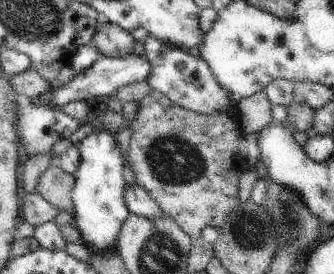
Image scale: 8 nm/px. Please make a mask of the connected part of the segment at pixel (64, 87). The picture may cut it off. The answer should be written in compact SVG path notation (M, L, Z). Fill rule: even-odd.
M134 53L123 57L105 57L100 55L99 59L82 74L75 74L73 79L66 84L56 84L53 90L51 107L61 110L71 102L86 100L92 104L103 98L113 96L114 93L124 85L131 82L146 81L150 74L150 63L146 57L136 56Z

